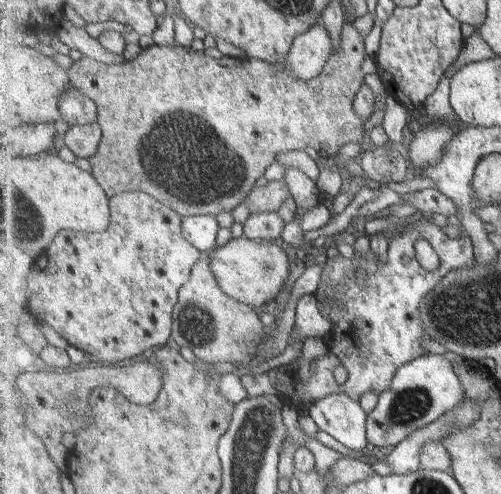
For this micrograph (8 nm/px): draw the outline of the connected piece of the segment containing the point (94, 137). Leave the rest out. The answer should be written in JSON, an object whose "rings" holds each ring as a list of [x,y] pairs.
{"rings":[[[90,123],[84,127],[71,126],[65,135],[65,143],[76,156],[88,159],[98,155],[102,135],[100,123]]]}

